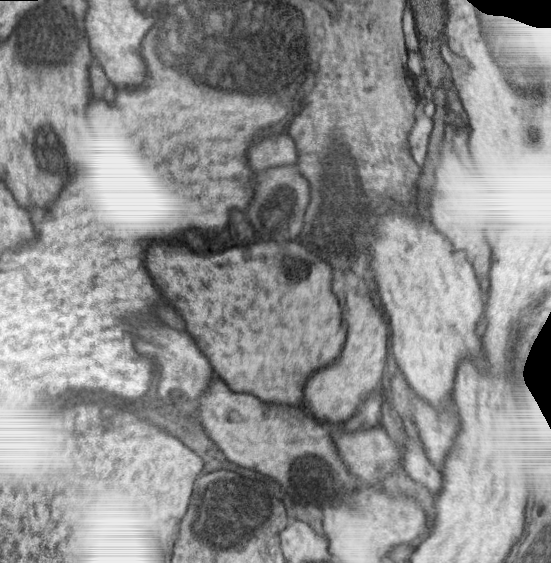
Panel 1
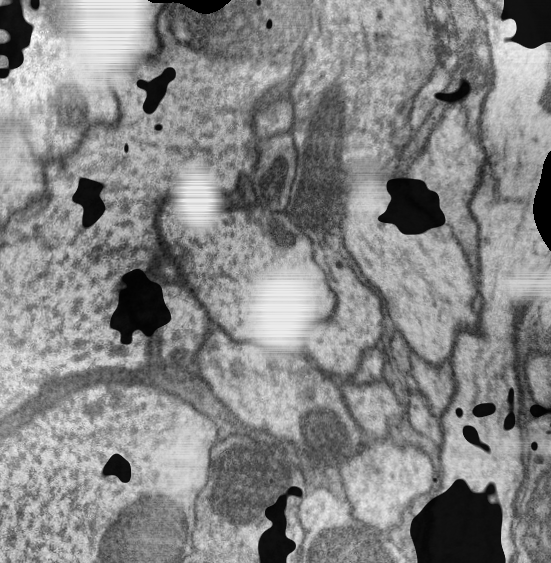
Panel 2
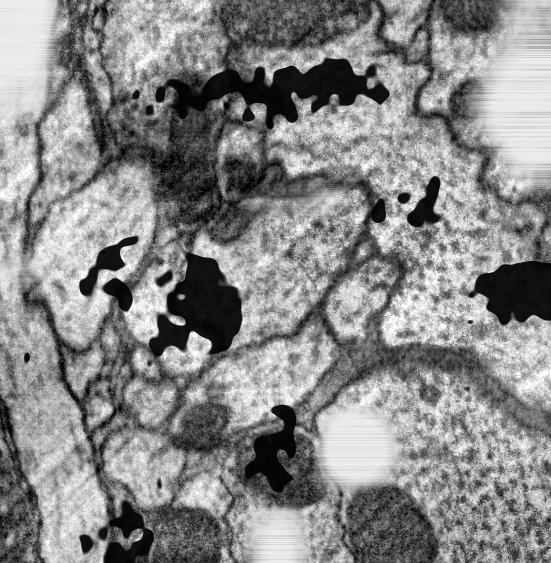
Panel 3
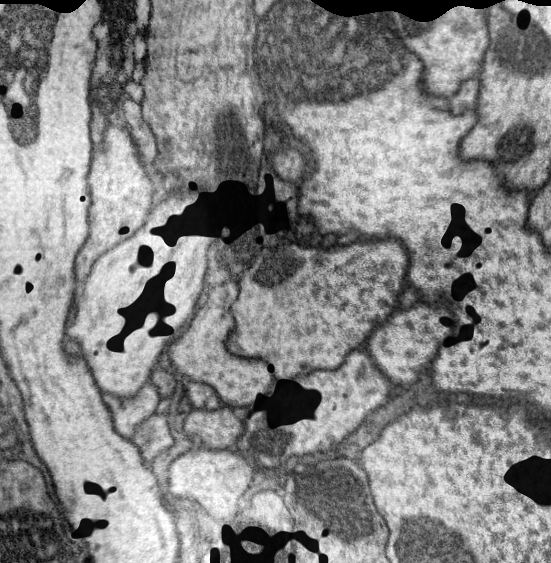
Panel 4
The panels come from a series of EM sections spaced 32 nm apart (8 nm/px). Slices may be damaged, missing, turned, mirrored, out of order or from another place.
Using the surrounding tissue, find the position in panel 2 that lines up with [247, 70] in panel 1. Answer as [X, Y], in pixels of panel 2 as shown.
[253, 33]

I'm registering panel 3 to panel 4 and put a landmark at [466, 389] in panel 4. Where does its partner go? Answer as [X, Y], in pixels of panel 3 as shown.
[413, 340]

